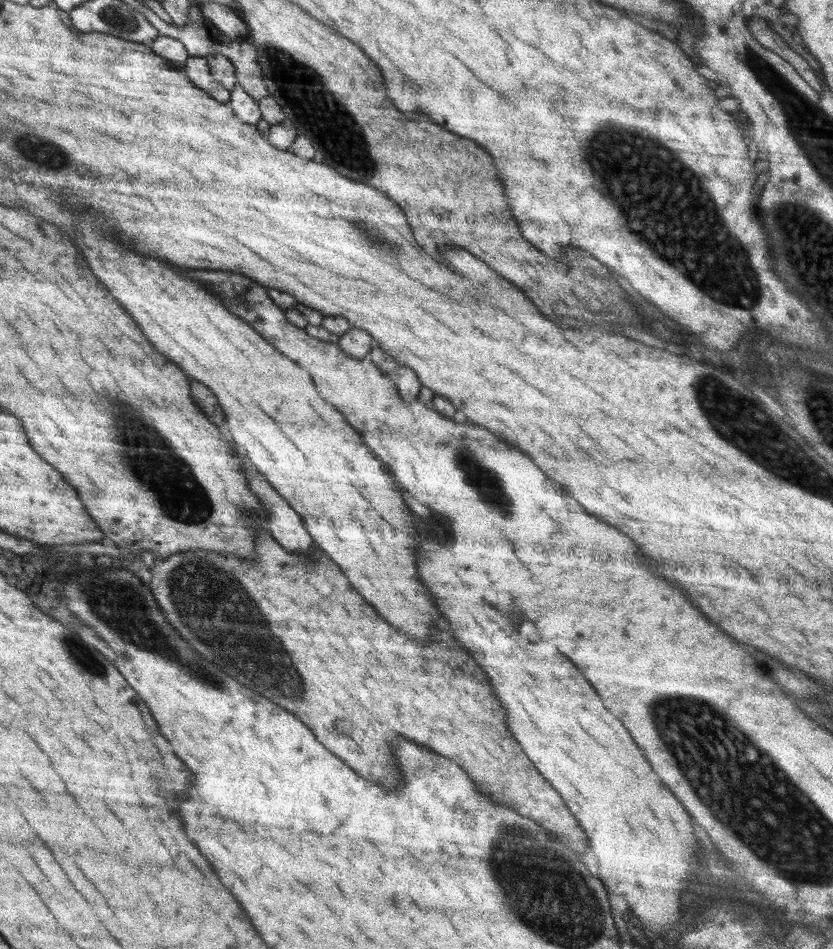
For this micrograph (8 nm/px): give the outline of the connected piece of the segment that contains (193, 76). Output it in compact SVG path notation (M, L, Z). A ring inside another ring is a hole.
M192 56L188 57L188 60L184 62L184 70L187 77L194 83L194 85L205 90L206 93L212 95L214 99L228 103L231 97L231 91L225 86L222 86L214 77L210 74L210 65L204 57Z

